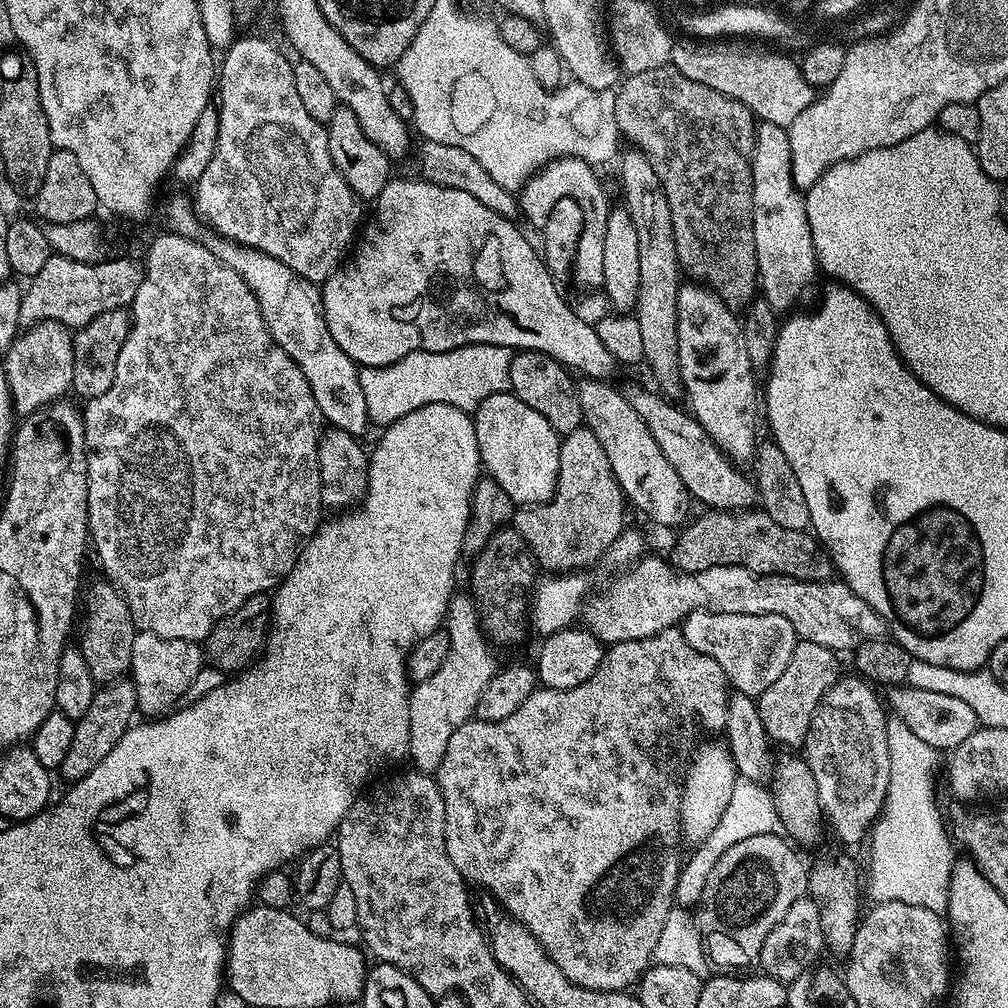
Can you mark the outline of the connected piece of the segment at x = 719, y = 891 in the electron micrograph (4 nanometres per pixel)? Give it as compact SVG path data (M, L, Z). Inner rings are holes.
M774 833L759 834L745 838L726 850L722 858L714 863L709 877L704 882L701 898L698 903L698 923L700 937L708 953L708 959L720 970L744 970L747 964L755 965L760 959L762 942L766 942L766 934L782 922L782 917L798 898L806 895L808 890L807 863L800 861L797 849L783 835Z

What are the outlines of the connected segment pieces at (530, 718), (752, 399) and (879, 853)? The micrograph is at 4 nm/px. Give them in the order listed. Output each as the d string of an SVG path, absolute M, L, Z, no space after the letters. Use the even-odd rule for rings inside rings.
M672 627L664 632L656 633L652 637L638 638L636 641L620 641L611 645L605 651L598 670L594 670L594 674L590 674L590 678L586 678L586 682L582 682L578 686L570 686L569 688L537 687L536 691L530 694L530 698L526 698L526 702L522 702L522 706L518 706L518 710L514 710L514 714L510 714L510 718L502 718L498 722L486 722L473 718L462 726L458 726L458 730L454 730L454 734L450 734L450 742L446 742L446 754L442 754L442 762L434 774L436 784L442 790L442 798L446 806L446 822L444 823L446 854L469 885L475 886L477 884L478 887L485 888L488 891L487 895L495 900L503 911L518 922L522 922L522 926L526 926L526 930L530 930L530 934L534 934L538 938L538 942L544 947L546 954L558 966L558 970L562 970L562 974L566 974L566 978L570 978L570 982L595 992L622 992L631 989L653 963L654 946L658 946L658 938L662 938L662 926L666 926L666 918L674 906L675 886L682 867L682 856L680 860L680 844L682 845L680 830L681 777L684 776L698 744L696 731L699 728L705 728L706 731L712 732L708 734L716 734L723 729L726 722L729 695L730 685L722 666L718 666L718 662L714 662L714 658L710 658L706 654L698 654L698 650L694 650L694 646L690 646L690 642L686 642L683 631L679 627Z
M684 282L680 285L680 293L678 294L678 362L680 363L680 383L682 385L683 391L686 393L688 392L688 404L687 407L690 409L693 416L696 417L696 421L702 426L702 430L706 430L706 434L710 434L710 438L714 438L714 442L717 446L723 450L724 453L728 455L729 460L732 461L733 464L737 466L744 466L755 457L756 455L756 445L758 443L758 435L756 436L756 415L759 417L762 412L762 396L761 393L758 391L758 384L756 388L756 380L758 380L757 373L752 371L752 367L750 366L750 354L746 354L746 338L744 337L744 330L741 324L741 321L738 319L737 313L733 311L733 309L729 308L727 304L722 302L722 298L717 296L715 292L712 291L711 288L705 286L703 283L700 282Z
M895 718L888 720L888 749L890 750L890 782L886 790L886 798L884 799L884 809L881 810L879 818L876 819L870 833L870 843L868 848L868 886L866 882L866 892L873 897L876 902L906 902L910 906L922 906L931 912L941 914L948 911L948 883L950 882L950 874L954 863L954 855L952 856L952 848L954 849L953 839L950 837L949 829L946 827L946 820L940 817L940 808L936 805L936 756L937 749L926 746L926 742L922 742L922 738L918 738L916 734L905 726L902 721Z

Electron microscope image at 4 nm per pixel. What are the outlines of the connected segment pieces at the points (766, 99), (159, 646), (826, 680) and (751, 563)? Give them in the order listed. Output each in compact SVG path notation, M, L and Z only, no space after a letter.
M736 38L689 39L673 43L671 67L686 74L686 78L694 78L694 82L702 82L702 86L710 86L710 90L718 90L718 94L726 94L726 98L742 102L757 121L774 122L774 126L788 129L794 118L812 104L814 89L806 82L795 59L751 48L751 43Z
M137 631L134 638L132 666L130 669L130 679L137 690L137 706L141 713L145 712L145 717L159 718L169 710L175 709L184 700L184 695L190 689L194 678L198 672L205 667L206 653L197 641L194 640L167 640L158 638L158 634Z
M797 639L794 654L790 654L790 662L786 662L786 670L782 670L782 675L772 685L766 686L764 693L756 700L758 718L762 720L773 745L785 744L788 750L796 750L803 745L814 710L818 710L824 695L841 679L842 672L836 658L837 653L826 646Z
M704 510L701 513L696 521L693 519L683 529L685 532L677 538L676 549L670 555L670 563L678 572L692 573L714 566L740 566L757 576L786 575L798 580L825 581L833 575L832 557L815 535L807 531L786 530L786 526L778 526L778 522L774 522L774 518L767 516L763 510Z

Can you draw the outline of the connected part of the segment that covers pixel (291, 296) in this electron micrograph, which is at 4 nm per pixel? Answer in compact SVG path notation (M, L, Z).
M205 231L202 242L230 270L234 270L250 286L250 290L258 298L258 306L274 342L286 350L286 354L302 370L306 382L310 382L310 394L314 394L314 402L318 402L321 417L331 427L346 430L352 436L363 437L363 432L370 428L366 397L362 395L360 368L330 338L330 330L326 326L324 307L320 297L321 289L311 284L306 278L299 276L286 262L278 262L257 248L248 248L245 244L235 244L225 236L217 236L215 232Z

